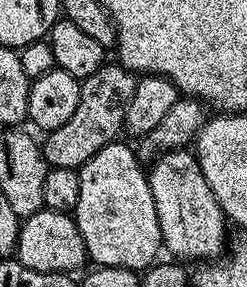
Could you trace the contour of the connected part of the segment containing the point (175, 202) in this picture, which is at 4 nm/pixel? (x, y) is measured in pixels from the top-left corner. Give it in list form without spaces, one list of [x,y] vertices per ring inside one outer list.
[[[191,149],[171,150],[160,155],[151,163],[148,183],[154,196],[154,208],[158,212],[162,246],[167,253],[168,250],[172,253],[169,255],[173,259],[196,264],[201,260],[219,259],[225,253],[226,219],[218,200],[214,200],[214,192],[210,192],[210,184],[206,184],[206,176],[202,176],[196,155]]]

